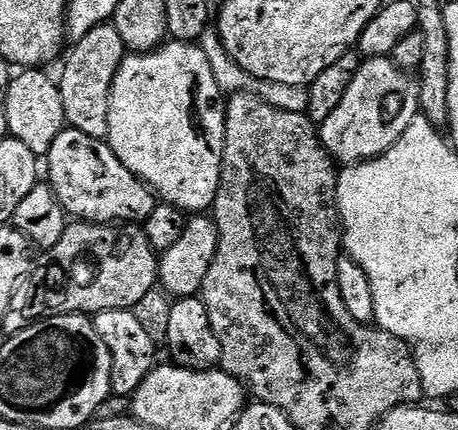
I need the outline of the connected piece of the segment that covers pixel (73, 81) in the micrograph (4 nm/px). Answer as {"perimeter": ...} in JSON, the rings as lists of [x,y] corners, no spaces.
{"perimeter":[[[113,22],[93,27],[84,33],[84,37],[77,39],[73,46],[71,51],[69,48],[65,52],[66,64],[62,67],[62,76],[56,79],[60,98],[64,101],[64,117],[73,130],[105,140],[108,133],[108,97],[112,81],[128,54],[126,46],[124,41],[120,41],[120,33],[116,33]]]}

